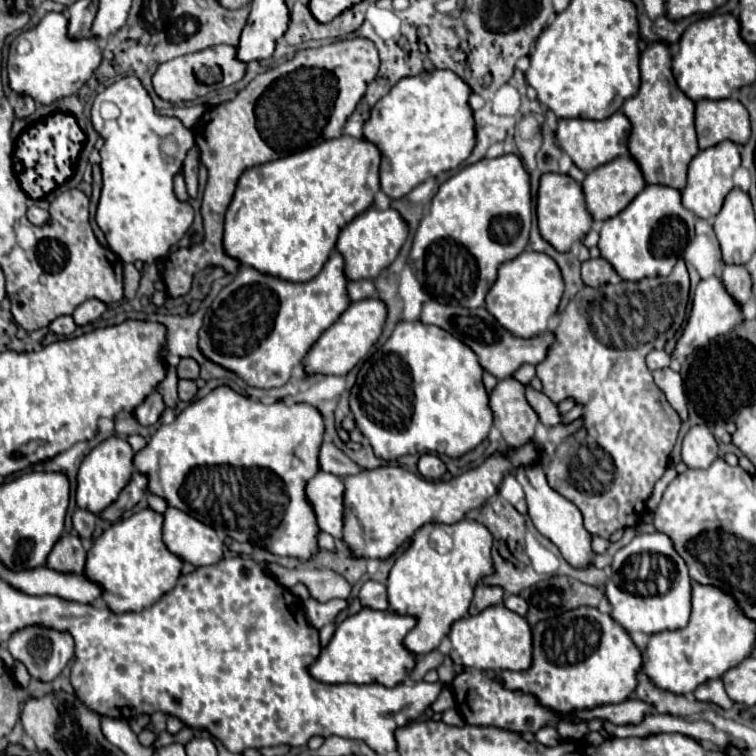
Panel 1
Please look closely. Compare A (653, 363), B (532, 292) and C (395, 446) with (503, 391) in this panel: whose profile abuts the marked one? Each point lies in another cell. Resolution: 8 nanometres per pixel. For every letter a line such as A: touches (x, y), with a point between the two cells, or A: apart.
A: apart
B: apart
C: touches (491, 409)

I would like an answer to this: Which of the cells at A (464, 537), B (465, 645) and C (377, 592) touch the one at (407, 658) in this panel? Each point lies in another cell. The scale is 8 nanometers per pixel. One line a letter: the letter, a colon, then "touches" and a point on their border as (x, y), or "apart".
A: touches (409, 631)
B: apart
C: touches (375, 609)

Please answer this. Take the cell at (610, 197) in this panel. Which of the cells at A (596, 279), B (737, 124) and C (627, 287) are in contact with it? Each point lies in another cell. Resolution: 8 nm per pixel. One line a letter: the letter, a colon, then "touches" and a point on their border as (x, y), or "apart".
A: apart
B: apart
C: apart

